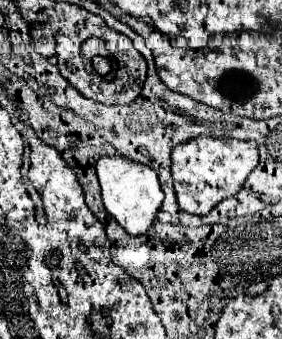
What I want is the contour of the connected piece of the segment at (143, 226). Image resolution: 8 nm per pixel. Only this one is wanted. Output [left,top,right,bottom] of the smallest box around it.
[96,156,164,236]

